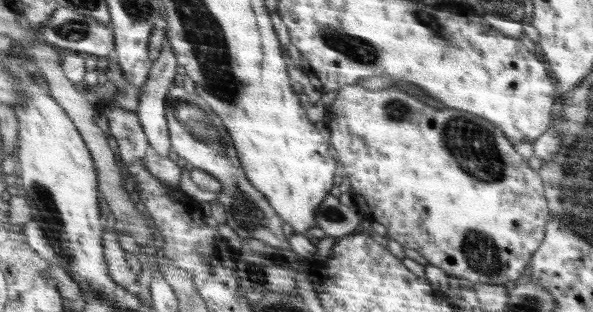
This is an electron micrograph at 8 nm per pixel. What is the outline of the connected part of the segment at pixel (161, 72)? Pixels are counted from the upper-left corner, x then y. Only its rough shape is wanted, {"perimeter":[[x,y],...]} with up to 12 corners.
{"perimeter":[[164,38],[136,115],[152,151],[171,151],[166,96],[178,63]]}

